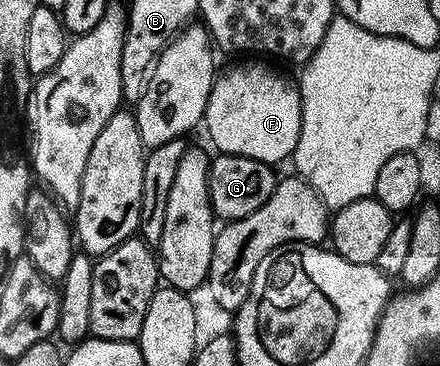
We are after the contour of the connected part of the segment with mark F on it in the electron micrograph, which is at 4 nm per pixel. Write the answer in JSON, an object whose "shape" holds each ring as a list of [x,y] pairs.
{"shape":[[[251,62],[255,64],[243,64],[240,68],[231,68],[227,73],[216,79],[207,115],[205,117],[205,129],[211,135],[215,143],[215,152],[224,156],[244,156],[260,160],[272,166],[279,166],[282,160],[290,161],[295,155],[302,130],[302,98],[300,89],[290,84],[279,72],[266,68],[266,63]]]}

